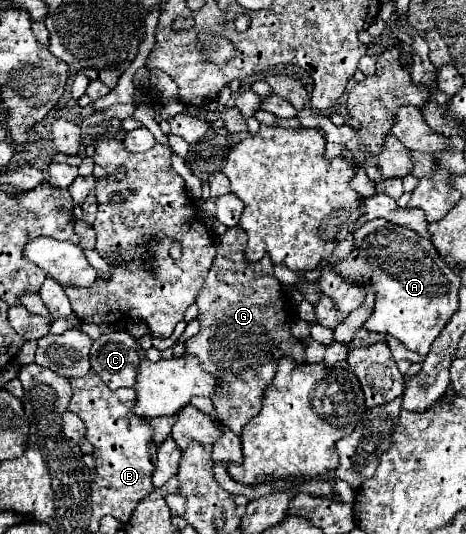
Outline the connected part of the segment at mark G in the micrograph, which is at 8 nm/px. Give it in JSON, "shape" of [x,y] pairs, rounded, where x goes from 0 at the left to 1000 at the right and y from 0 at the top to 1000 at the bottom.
{"shape":[[[513,425],[487,429],[487,436],[470,440],[466,481],[418,564],[427,571],[423,597],[431,605],[431,620],[397,642],[397,661],[418,661],[431,676],[431,687],[448,695],[453,702],[470,706],[461,740],[453,747],[457,747],[461,770],[470,773],[470,788],[479,788],[479,796],[491,800],[504,815],[517,815],[521,800],[547,777],[556,777],[564,736],[573,721],[582,721],[582,710],[590,706],[594,680],[607,669],[624,669],[642,680],[655,680],[655,650],[646,639],[637,639],[624,627],[624,605],[629,605],[624,586],[603,560],[603,530],[586,519],[582,485],[564,481],[552,493],[530,493],[526,463],[530,463],[530,440]]]}

